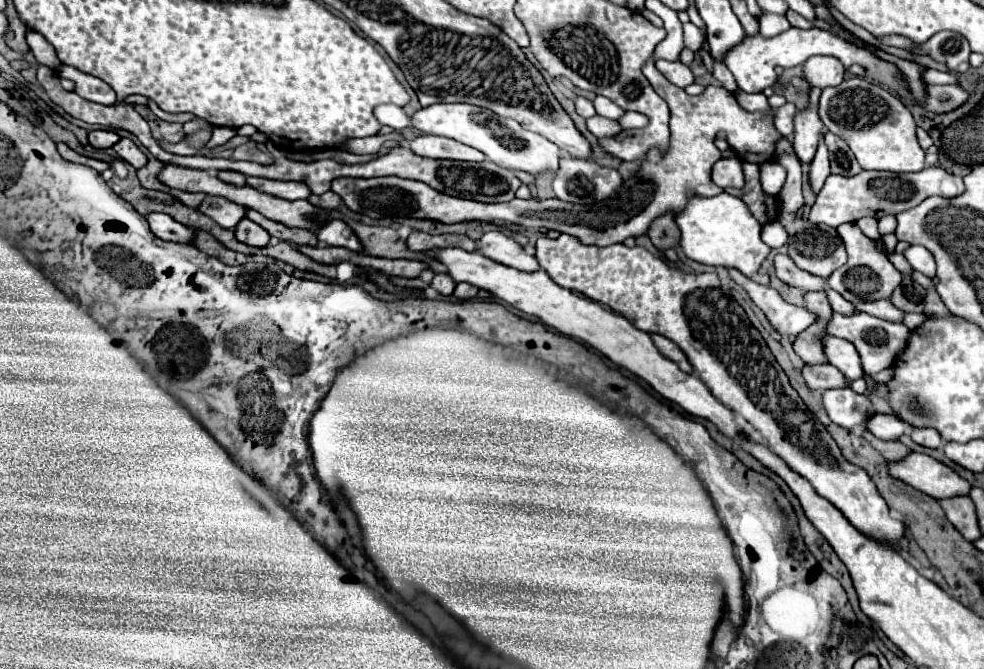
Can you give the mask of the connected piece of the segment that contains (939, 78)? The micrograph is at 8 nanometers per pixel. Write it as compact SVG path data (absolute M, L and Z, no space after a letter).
M925 70L923 74L923 82L925 84L959 84L959 78L951 72L945 72L945 70Z

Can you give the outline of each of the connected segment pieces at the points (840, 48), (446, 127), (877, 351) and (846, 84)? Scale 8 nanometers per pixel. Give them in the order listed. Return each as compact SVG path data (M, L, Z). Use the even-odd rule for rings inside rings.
M790 27L787 31L773 37L765 38L760 33L755 36L747 36L743 38L743 42L739 42L737 46L733 46L725 56L723 56L723 64L731 70L731 74L737 80L739 90L743 92L763 92L767 86L773 86L777 80L777 66L790 68L805 62L807 58L815 56L815 54L827 54L827 56L835 56L843 62L843 66L851 66L851 64L859 64L863 68L869 70L869 76L885 86L889 86L893 92L897 92L899 96L903 96L903 90L899 90L899 86L895 86L895 82L891 82L891 74L901 74L893 64L875 58L871 52L861 50L849 42L843 42L841 38L825 32L825 30L817 30L811 28L809 30L799 30L799 28Z
M433 104L421 108L413 114L413 128L419 128L423 134L447 136L457 142L463 142L475 150L481 150L491 162L509 168L509 170L525 170L529 174L541 174L545 170L559 168L559 154L561 150L549 142L547 138L527 132L511 118L501 118L491 110L483 110L481 106L473 104Z
M855 312L851 316L843 316L843 314L833 314L827 324L825 324L825 334L827 336L835 336L835 338L843 338L843 340L849 340L857 352L859 352L859 358L861 358L861 366L863 366L863 372L867 376L871 374L877 374L885 368L891 366L891 362L895 360L897 354L901 354L903 346L907 344L907 334L909 334L909 328L901 322L889 322L889 320L879 320L871 314L863 314L863 312Z
M865 78L843 80L835 88L825 88L819 100L819 118L825 128L841 136L863 170L885 172L919 172L925 168L925 152L915 136L911 112L883 86Z

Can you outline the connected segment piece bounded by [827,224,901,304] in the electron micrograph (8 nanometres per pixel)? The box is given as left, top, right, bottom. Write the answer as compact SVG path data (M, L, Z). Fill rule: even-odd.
M843 224L837 228L837 232L845 242L849 260L845 266L841 266L839 270L835 270L829 276L829 280L827 280L829 288L837 290L845 300L849 300L853 304L889 298L893 294L895 286L899 286L899 282L901 282L901 272L895 270L895 266L891 266L887 254L875 250L875 242L869 240L867 236L863 236L863 232L855 224Z

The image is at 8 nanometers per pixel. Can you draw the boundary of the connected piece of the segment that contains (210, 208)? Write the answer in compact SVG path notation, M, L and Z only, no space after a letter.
M207 196L203 206L199 206L199 210L227 230L233 230L247 216L245 206L239 206L221 196Z

